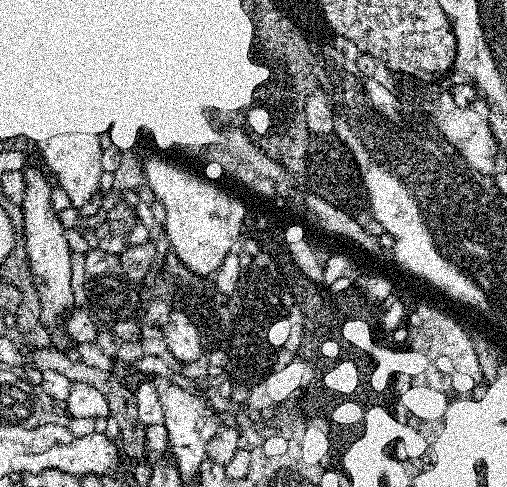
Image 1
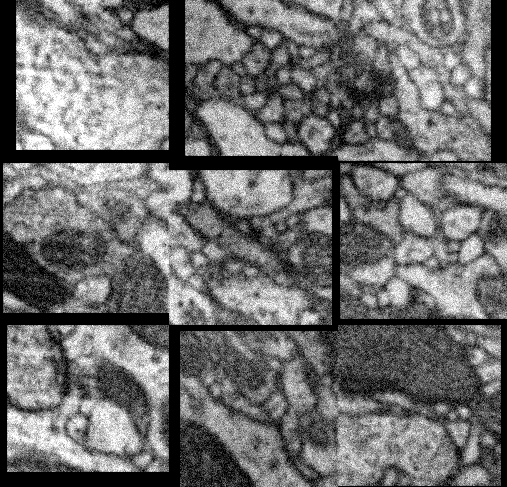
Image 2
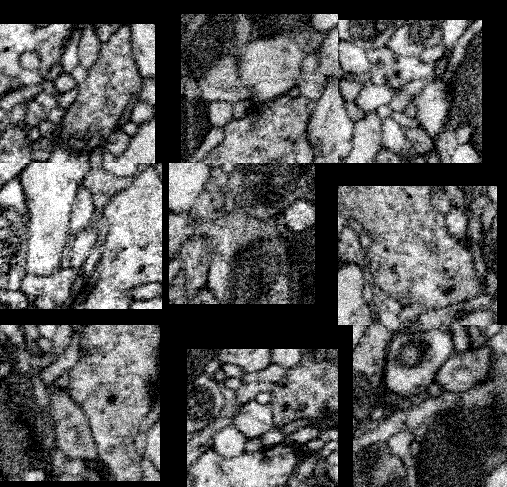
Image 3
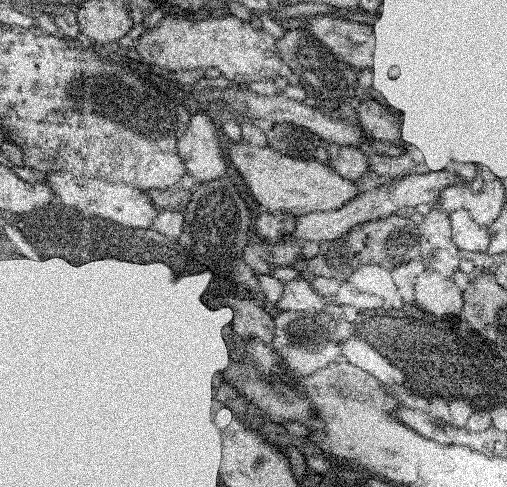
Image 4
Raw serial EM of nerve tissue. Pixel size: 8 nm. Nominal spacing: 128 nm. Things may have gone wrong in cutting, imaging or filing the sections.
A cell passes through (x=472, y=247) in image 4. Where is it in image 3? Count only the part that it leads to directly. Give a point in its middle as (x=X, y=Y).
(x=353, y=61)

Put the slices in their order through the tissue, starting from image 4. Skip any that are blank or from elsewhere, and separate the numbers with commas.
4, 1, 2, 3

